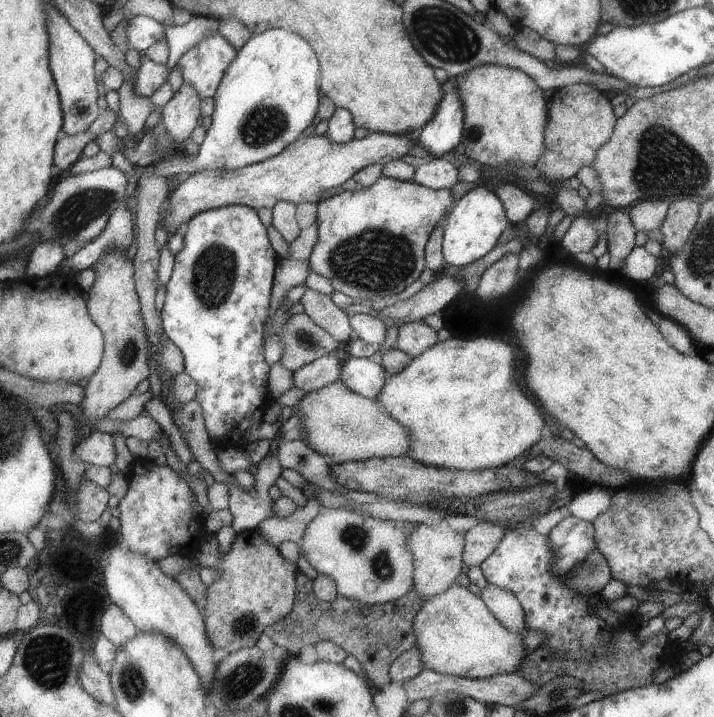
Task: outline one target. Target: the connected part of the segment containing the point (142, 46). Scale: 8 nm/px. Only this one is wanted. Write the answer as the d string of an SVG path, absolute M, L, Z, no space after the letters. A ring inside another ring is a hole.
M134 15L128 20L128 48L139 53L150 48L157 41L166 38L164 24L144 15Z

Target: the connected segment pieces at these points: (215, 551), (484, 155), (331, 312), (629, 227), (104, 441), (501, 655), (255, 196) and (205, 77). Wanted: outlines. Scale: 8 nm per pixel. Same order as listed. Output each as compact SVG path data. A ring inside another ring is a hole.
M256 530L236 533L230 550L224 555L220 554L214 535L210 532L206 536L195 557L201 568L216 568L222 572L222 576L207 588L204 618L212 648L233 653L257 646L256 642L267 627L292 612L298 566L284 559L278 548L268 544L268 540L264 540Z
M482 64L463 75L449 77L449 80L454 80L464 108L463 143L466 145L468 158L492 168L504 168L514 164L536 166L547 147L544 131L547 126L549 102L544 98L544 91L530 76L515 68Z
M306 287L300 302L305 306L305 313L320 328L330 332L334 340L347 342L354 336L350 316L334 303L330 295Z
M618 209L610 214L604 222L607 229L608 252L616 260L624 260L636 246L635 236L637 230L630 218L629 209Z
M92 431L90 436L77 439L74 444L74 457L82 463L112 466L116 462L116 446L112 433Z
M452 585L446 592L430 598L424 603L424 608L415 616L416 642L425 668L438 674L454 675L468 679L484 679L496 674L517 672L524 658L529 654L524 648L523 637L520 632L508 630L498 622L498 618L486 606L481 596L476 596L461 585Z
M412 130L400 135L369 132L362 139L354 138L344 144L328 140L326 134L300 137L282 154L262 162L239 169L204 169L183 177L161 206L162 226L168 231L176 231L179 227L185 227L196 214L226 205L244 205L258 211L260 208L272 208L279 201L296 205L303 202L319 203L326 190L339 190L341 184L364 167L400 159L413 146Z
M216 32L186 50L175 67L180 68L183 84L194 86L201 99L212 98L219 90L224 72L236 58L236 51L229 40Z

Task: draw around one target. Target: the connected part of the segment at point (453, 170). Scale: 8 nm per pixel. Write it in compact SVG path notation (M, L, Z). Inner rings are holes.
M445 158L426 161L415 170L414 182L428 188L450 189L458 180L459 169Z

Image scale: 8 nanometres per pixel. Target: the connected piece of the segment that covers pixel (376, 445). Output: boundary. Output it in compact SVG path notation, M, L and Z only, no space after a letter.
M340 379L318 390L305 393L293 412L298 412L302 417L302 426L306 430L306 438L308 438L306 444L314 452L323 457L333 458L339 463L405 456L408 455L408 448L412 443L410 431L397 420L392 420L392 417L383 411L382 404L378 402L377 398L369 399L352 392L352 389L349 389Z

